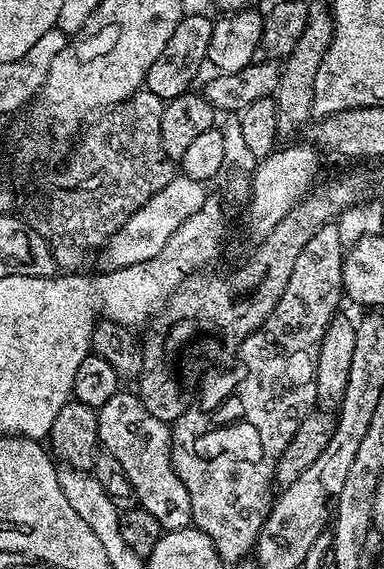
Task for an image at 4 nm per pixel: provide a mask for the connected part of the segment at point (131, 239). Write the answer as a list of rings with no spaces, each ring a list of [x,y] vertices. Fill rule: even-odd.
[[[177,176],[170,180],[170,184],[166,184],[166,188],[150,196],[147,204],[138,208],[138,212],[134,212],[130,220],[126,220],[126,224],[122,224],[122,228],[118,228],[118,232],[114,232],[112,239],[102,247],[105,262],[103,265],[117,270],[126,268],[130,264],[142,264],[142,260],[150,260],[153,256],[158,256],[158,252],[166,248],[168,234],[176,229],[177,223],[193,208],[200,206],[199,183],[198,180]]]

